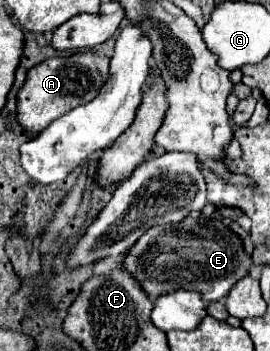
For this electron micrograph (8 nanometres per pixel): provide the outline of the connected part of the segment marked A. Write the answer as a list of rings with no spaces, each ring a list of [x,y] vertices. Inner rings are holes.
[[[97,51],[73,53],[69,57],[55,57],[35,65],[27,73],[27,81],[17,93],[19,125],[29,135],[41,133],[41,129],[45,129],[49,121],[55,121],[57,117],[61,117],[61,113],[67,113],[77,105],[89,103],[99,93],[101,85],[107,81],[107,73],[109,73],[109,57]]]

